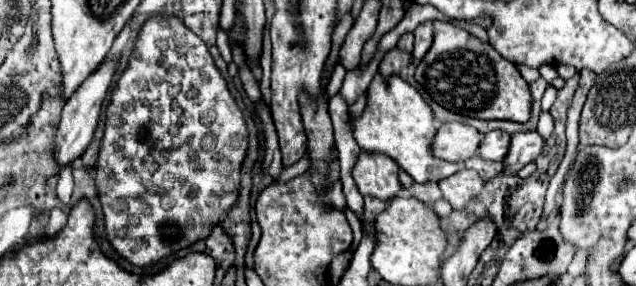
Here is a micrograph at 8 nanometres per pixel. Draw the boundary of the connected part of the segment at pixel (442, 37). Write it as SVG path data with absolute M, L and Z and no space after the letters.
M434 22L434 44L416 68L416 82L444 108L482 120L528 122L532 94L520 70L502 58L488 42L450 24Z

